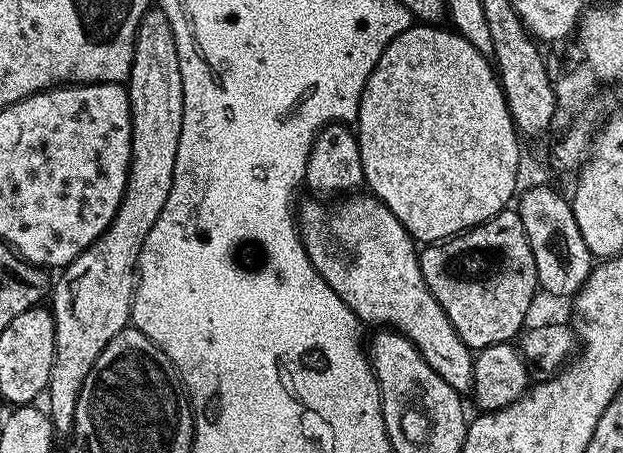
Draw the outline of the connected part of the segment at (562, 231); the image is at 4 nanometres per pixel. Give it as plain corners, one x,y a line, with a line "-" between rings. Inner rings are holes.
546,184
521,192
516,199
515,209
523,220
523,228
535,256
538,287
553,296
573,298
589,279
595,259
587,248
587,240
583,240
583,232
579,232
570,199
566,195
564,198
556,194
551,187

